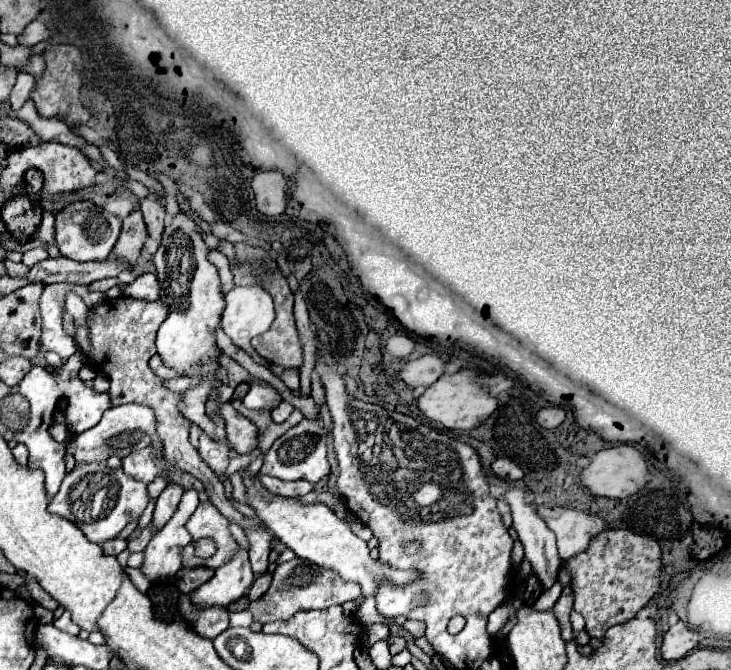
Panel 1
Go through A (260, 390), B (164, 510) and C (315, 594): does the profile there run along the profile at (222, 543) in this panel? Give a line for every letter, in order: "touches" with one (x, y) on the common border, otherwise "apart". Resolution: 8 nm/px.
A: apart
B: apart
C: apart

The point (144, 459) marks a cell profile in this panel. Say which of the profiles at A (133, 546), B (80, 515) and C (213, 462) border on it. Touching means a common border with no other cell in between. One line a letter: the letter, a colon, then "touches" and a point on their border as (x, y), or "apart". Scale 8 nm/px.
A: apart
B: touches (134, 477)
C: apart

